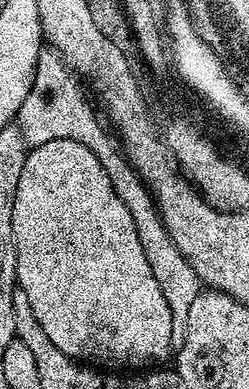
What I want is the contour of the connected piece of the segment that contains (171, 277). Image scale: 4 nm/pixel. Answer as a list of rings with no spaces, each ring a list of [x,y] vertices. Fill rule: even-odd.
[[[51,48],[40,49],[34,84],[30,84],[30,92],[26,100],[22,100],[22,108],[18,115],[18,125],[24,142],[31,148],[46,144],[46,140],[69,138],[78,140],[78,144],[86,144],[86,148],[90,148],[90,152],[98,156],[98,164],[106,168],[106,176],[110,176],[114,192],[118,192],[122,204],[126,204],[130,217],[134,219],[134,228],[138,228],[142,252],[146,252],[146,260],[158,280],[158,288],[162,288],[162,296],[166,296],[166,304],[170,306],[173,343],[179,344],[184,339],[186,316],[190,316],[190,304],[194,304],[202,289],[200,277],[194,272],[194,268],[190,268],[186,256],[178,252],[174,240],[170,240],[151,191],[133,169],[117,139],[109,133],[106,126],[104,131],[103,124],[96,119],[91,104],[84,99],[83,89],[85,90],[85,87],[81,79],[73,74],[58,51]]]

